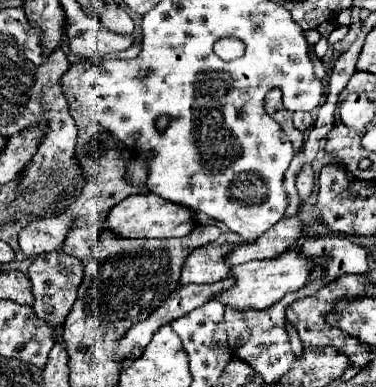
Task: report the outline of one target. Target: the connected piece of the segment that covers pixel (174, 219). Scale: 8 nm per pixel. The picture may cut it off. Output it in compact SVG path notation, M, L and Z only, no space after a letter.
M135 194L119 202L105 224L119 238L173 238L187 236L195 228L195 212L187 206L165 202L165 198L157 198L157 194Z

